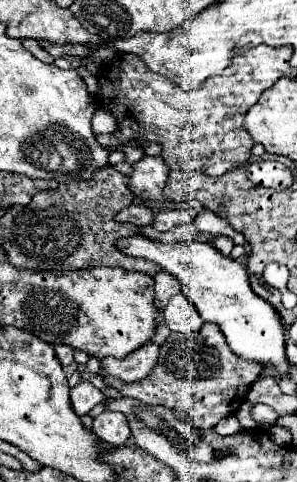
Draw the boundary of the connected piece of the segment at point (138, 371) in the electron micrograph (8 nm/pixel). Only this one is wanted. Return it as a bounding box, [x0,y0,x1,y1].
[99,342,159,384]

